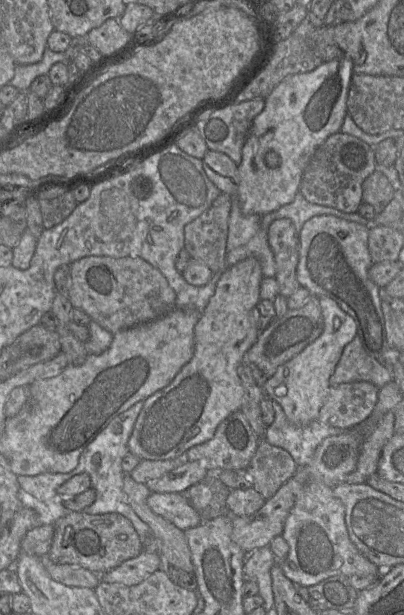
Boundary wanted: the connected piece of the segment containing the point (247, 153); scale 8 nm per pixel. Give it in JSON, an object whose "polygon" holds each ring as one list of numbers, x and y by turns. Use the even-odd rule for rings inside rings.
{"polygon":[[349,58,323,62,310,72,286,77,265,98,264,109,252,121,242,147,241,163,237,165,239,186,236,198,244,214,263,216,294,200,312,155,330,135,341,129,347,114,347,97,353,73,353,63],[268,151,275,151,280,156,280,165,276,168,269,168,265,164]]}

